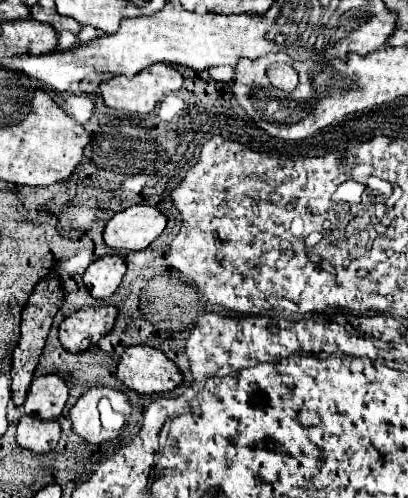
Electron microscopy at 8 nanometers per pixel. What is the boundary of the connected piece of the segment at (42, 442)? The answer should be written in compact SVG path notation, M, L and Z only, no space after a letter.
M23 416L17 426L17 442L35 454L51 452L59 442L59 434L59 420L33 420L33 416Z

